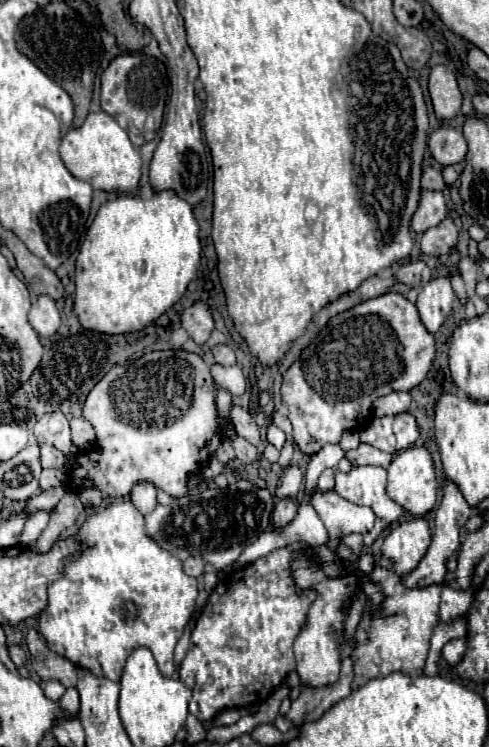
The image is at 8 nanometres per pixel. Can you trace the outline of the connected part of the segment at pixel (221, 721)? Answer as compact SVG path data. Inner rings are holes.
M233 708L233 710L221 712L217 718L213 718L213 724L215 726L227 726L227 724L235 724L239 718L241 718L241 712Z

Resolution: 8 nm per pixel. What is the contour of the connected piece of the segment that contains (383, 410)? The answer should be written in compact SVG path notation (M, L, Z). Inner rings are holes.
M391 392L375 400L373 408L375 408L375 416L395 416L407 412L409 404L411 404L411 396L407 392Z

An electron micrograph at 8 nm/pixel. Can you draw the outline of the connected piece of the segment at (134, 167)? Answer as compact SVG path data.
M91 112L81 128L69 130L61 140L59 154L67 170L89 182L95 190L105 192L135 192L141 178L141 156L133 148L127 132L117 124L117 120L105 112Z

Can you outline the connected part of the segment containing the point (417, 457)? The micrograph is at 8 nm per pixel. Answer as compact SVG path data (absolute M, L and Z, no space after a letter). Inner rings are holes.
M411 446L403 452L397 452L395 460L387 468L387 472L389 472L389 482L387 482L389 498L395 500L397 504L405 506L413 516L423 516L437 504L439 482L437 482L437 474L435 474L433 456L425 446Z

